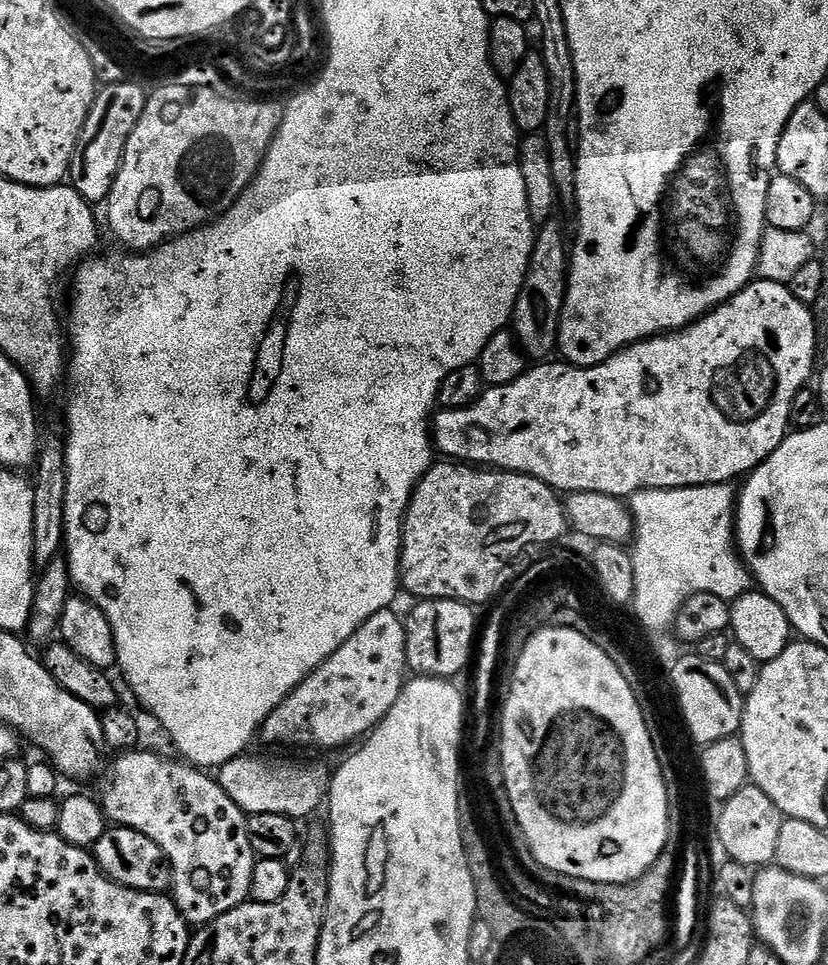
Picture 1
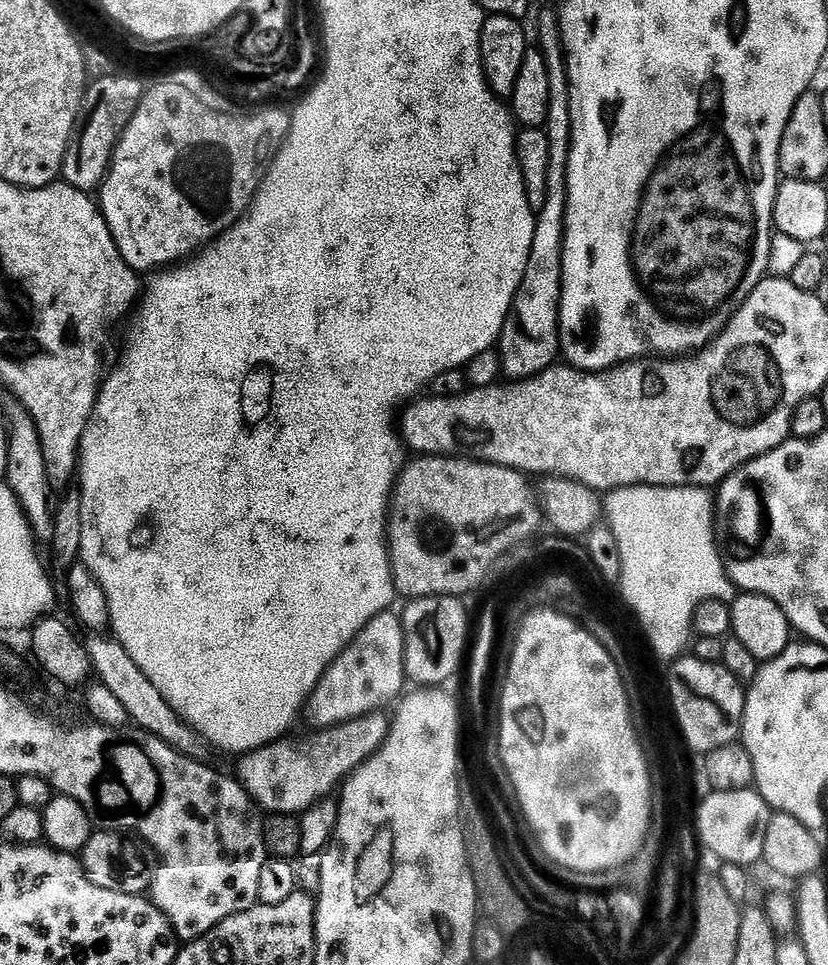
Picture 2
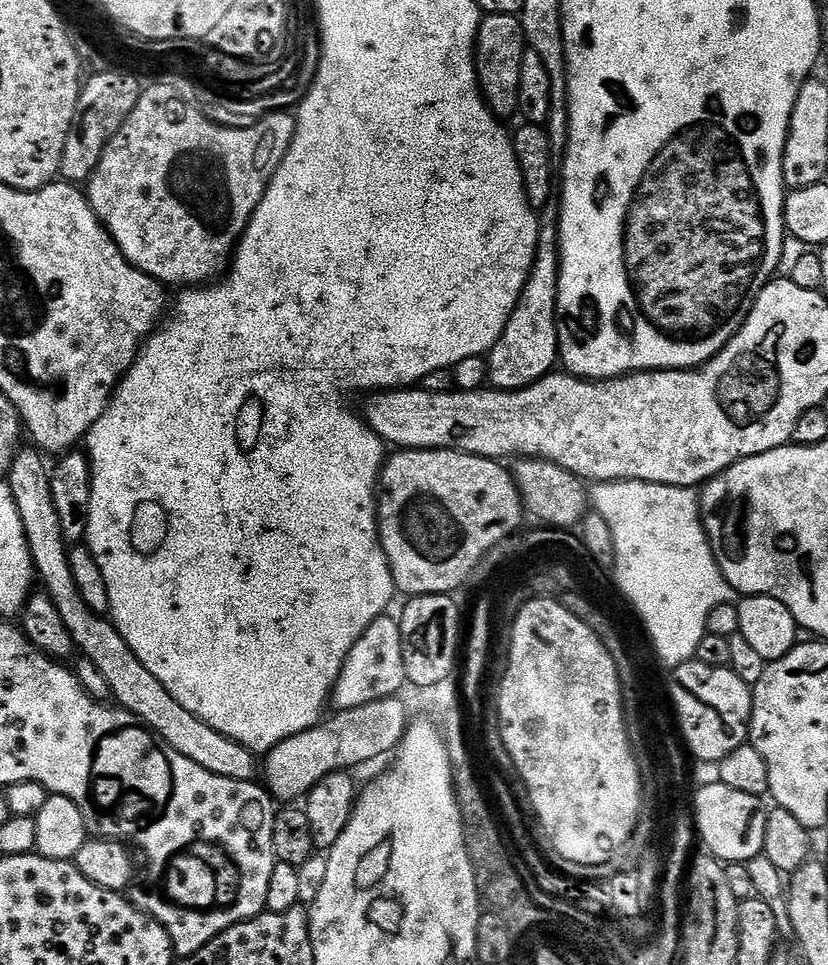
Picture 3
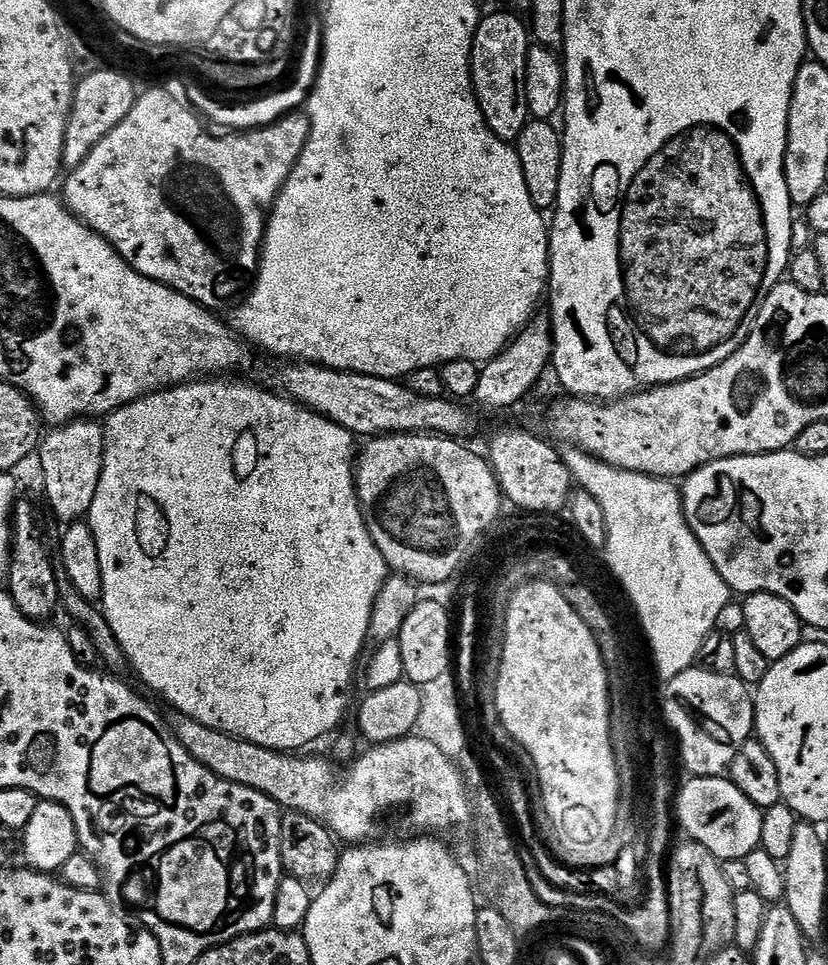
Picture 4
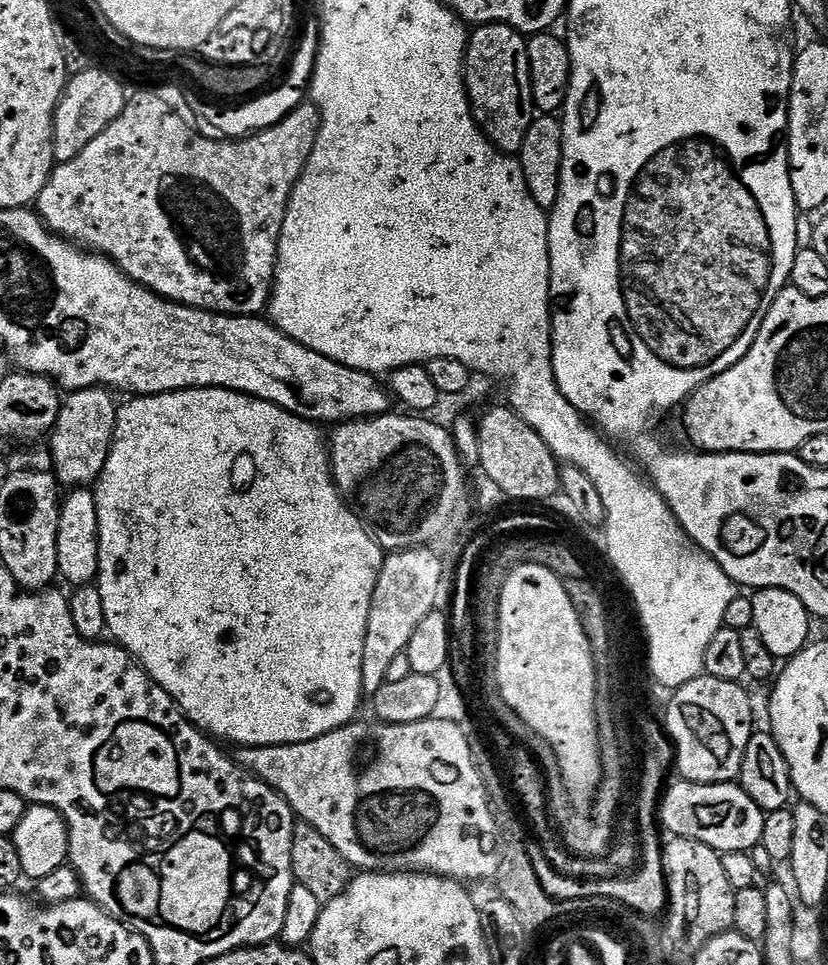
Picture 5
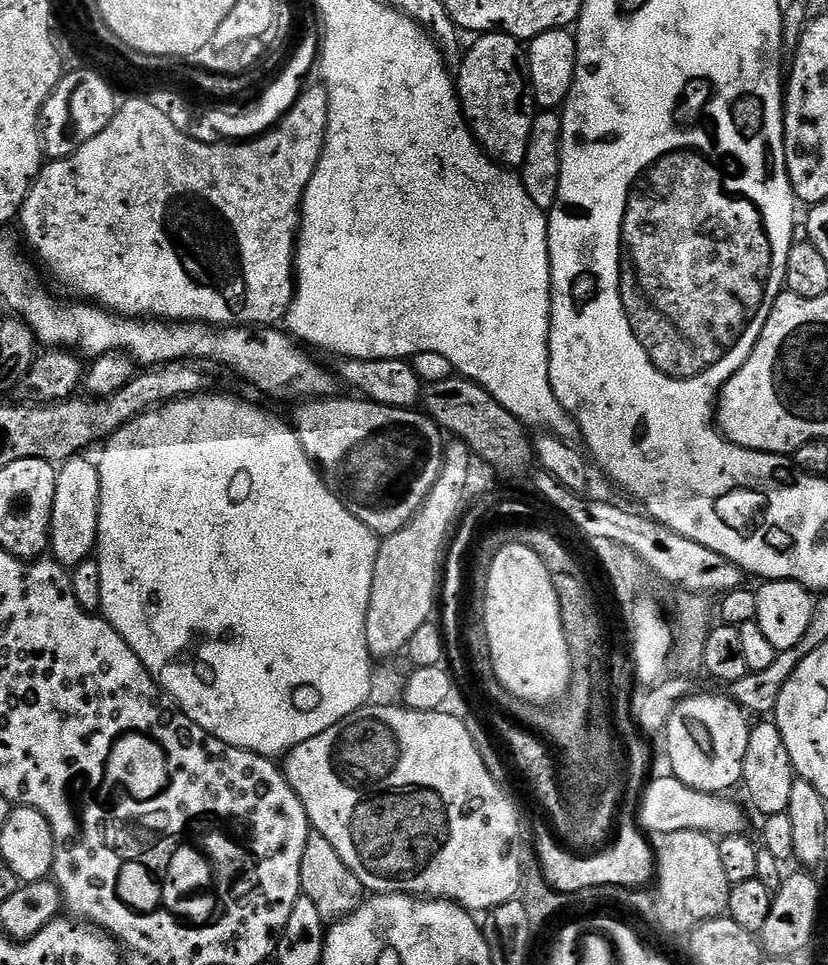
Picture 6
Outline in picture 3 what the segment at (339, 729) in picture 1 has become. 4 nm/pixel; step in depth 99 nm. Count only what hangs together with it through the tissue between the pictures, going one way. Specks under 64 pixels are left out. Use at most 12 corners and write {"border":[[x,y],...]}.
{"border":[[400,621],[360,635],[340,668],[336,712],[395,697],[407,681]]}

